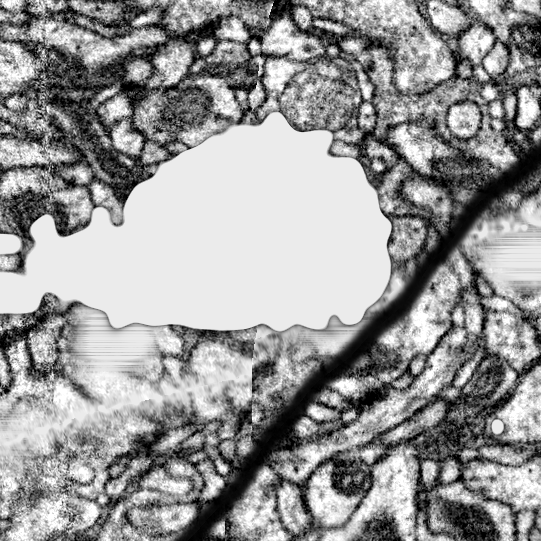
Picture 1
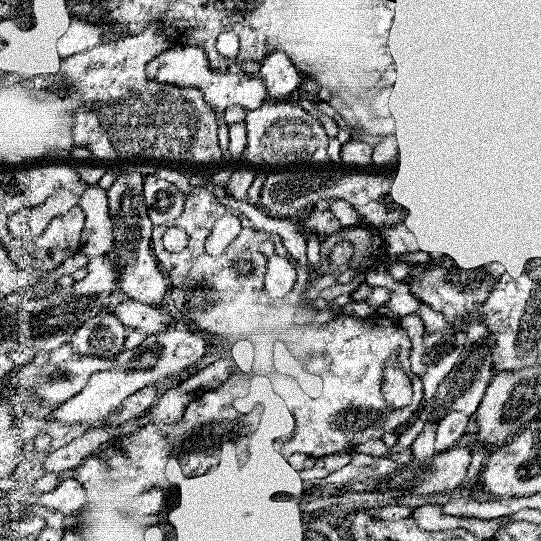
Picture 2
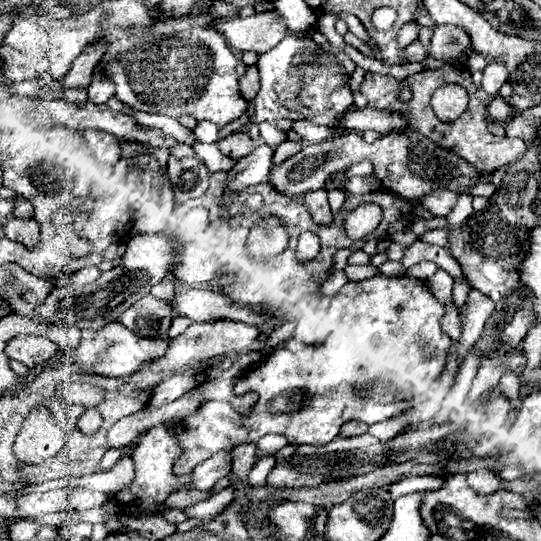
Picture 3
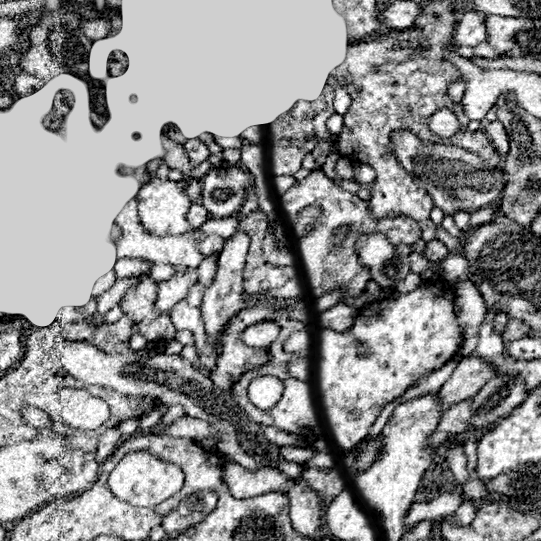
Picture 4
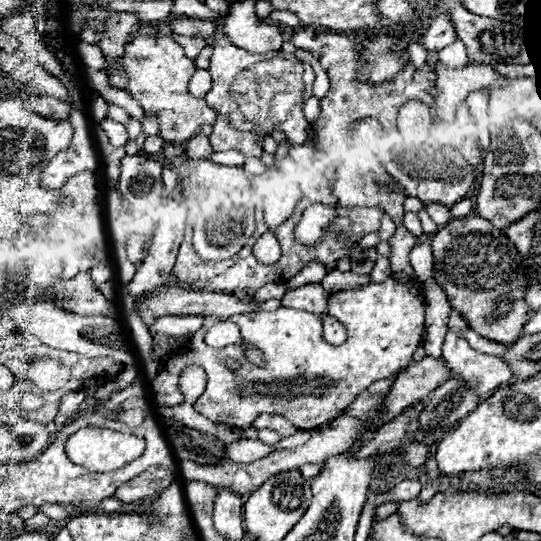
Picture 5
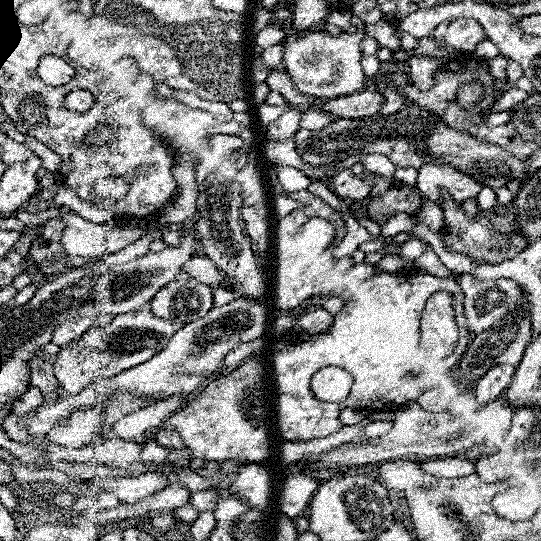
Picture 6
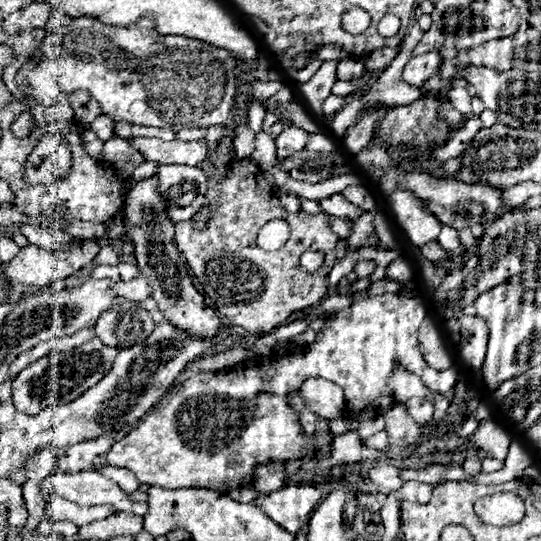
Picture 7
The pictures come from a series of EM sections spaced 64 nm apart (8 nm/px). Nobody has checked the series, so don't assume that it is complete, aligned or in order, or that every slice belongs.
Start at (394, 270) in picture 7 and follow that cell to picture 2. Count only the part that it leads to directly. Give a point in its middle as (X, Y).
(380, 297)

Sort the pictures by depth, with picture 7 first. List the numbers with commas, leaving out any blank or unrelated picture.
7, 6, 2, 3, 1, 5, 4

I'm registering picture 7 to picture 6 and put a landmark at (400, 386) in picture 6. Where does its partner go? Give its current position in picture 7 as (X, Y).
(389, 393)

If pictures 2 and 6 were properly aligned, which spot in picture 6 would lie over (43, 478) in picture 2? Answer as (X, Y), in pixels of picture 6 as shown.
(122, 438)

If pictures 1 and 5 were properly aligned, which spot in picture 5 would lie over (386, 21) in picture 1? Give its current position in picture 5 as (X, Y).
(346, 18)

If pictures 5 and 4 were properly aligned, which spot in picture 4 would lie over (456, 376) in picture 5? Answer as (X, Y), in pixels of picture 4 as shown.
(492, 381)

